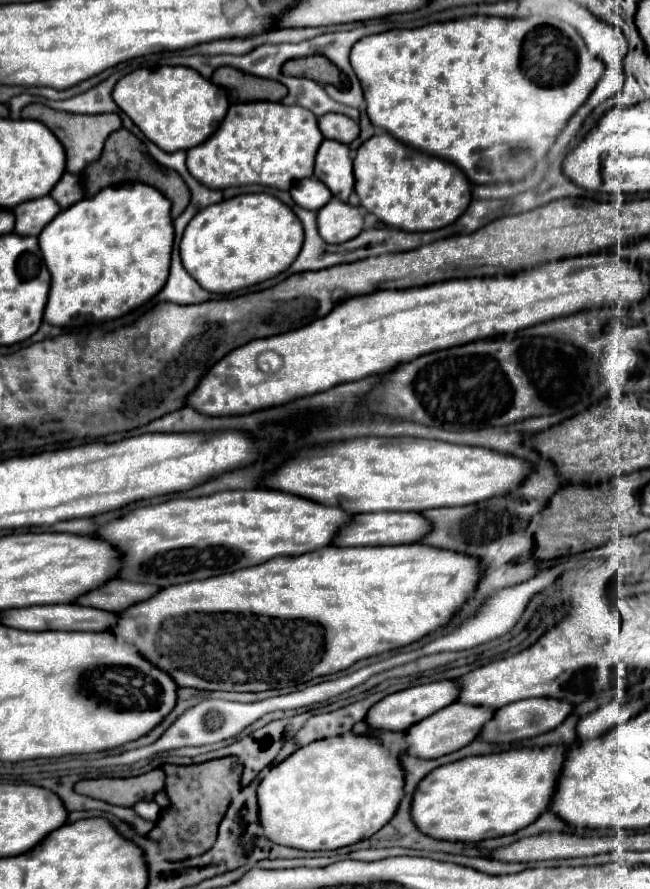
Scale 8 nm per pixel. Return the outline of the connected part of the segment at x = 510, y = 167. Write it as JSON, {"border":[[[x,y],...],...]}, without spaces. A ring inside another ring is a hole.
{"border":[[[470,16],[470,18],[450,20],[450,22],[426,24],[422,28],[414,28],[414,30],[388,30],[382,34],[366,36],[360,42],[356,42],[356,46],[352,46],[350,62],[352,62],[352,68],[358,76],[358,80],[360,80],[360,86],[364,90],[370,122],[376,126],[382,126],[384,130],[388,130],[392,136],[396,136],[400,142],[404,142],[410,148],[416,148],[416,150],[422,150],[430,156],[452,162],[468,176],[468,180],[472,184],[494,184],[494,182],[522,180],[544,158],[544,154],[550,150],[556,136],[564,128],[566,120],[582,106],[582,102],[588,98],[588,94],[592,92],[592,88],[596,86],[596,82],[604,74],[602,60],[590,56],[580,34],[570,24],[560,22],[558,18],[550,18],[550,16],[532,16],[532,18],[524,18],[524,20]]]}

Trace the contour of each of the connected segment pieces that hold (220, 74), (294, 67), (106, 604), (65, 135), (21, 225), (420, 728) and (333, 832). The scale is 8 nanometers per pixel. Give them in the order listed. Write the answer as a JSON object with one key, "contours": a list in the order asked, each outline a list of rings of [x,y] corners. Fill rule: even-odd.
{"contours":[[[[230,66],[218,68],[212,74],[212,82],[220,84],[228,92],[230,102],[254,102],[254,100],[280,102],[288,92],[286,86],[276,80],[258,78]]],[[[306,56],[306,58],[292,58],[284,64],[282,72],[286,76],[302,76],[310,78],[318,84],[332,84],[338,86],[340,78],[336,74],[342,74],[328,58],[324,56]]],[[[112,580],[108,586],[100,586],[86,596],[82,596],[78,602],[88,604],[102,610],[124,610],[132,606],[134,602],[140,602],[144,598],[152,598],[152,594],[160,590],[160,586],[154,584],[140,584],[140,582],[126,582],[126,580]]],[[[28,104],[28,106],[22,110],[22,118],[38,120],[38,122],[46,124],[46,126],[58,136],[60,144],[62,144],[64,150],[66,150],[66,170],[68,170],[70,174],[82,172],[86,164],[90,164],[90,162],[94,162],[96,158],[100,158],[106,138],[108,138],[112,132],[120,130],[120,126],[122,126],[118,114],[82,116],[82,114],[58,112],[58,110],[52,110],[52,108],[48,108],[48,106],[44,106],[44,104]]],[[[50,196],[22,202],[20,206],[14,208],[14,216],[16,216],[14,232],[22,234],[22,236],[38,236],[42,232],[42,228],[58,212],[60,212],[60,206],[56,206],[56,202]]],[[[454,702],[450,706],[444,706],[442,710],[434,712],[432,716],[416,722],[414,726],[410,726],[404,732],[404,740],[406,740],[406,752],[420,758],[420,760],[432,760],[432,758],[440,758],[444,754],[456,752],[460,748],[464,748],[466,744],[470,744],[480,728],[492,718],[492,710],[482,708],[482,706],[468,706],[468,704],[460,704]]],[[[350,732],[312,742],[298,748],[284,762],[270,768],[270,772],[258,784],[258,810],[260,830],[272,838],[272,842],[298,848],[298,850],[336,850],[350,846],[378,832],[396,812],[404,786],[404,772],[398,758],[382,746],[376,738],[354,736]]]]}

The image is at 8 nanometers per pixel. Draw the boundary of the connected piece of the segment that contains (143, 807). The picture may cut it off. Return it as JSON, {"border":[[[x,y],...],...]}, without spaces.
{"border":[[[136,802],[132,806],[132,810],[144,818],[144,820],[150,820],[150,822],[156,822],[158,816],[160,816],[160,806],[156,802]]]}

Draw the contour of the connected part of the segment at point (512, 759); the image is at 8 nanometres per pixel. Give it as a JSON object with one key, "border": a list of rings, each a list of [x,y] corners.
{"border":[[[520,748],[500,754],[470,756],[440,766],[420,780],[412,794],[412,822],[434,838],[448,842],[480,842],[514,834],[532,824],[550,804],[566,748]]]}

